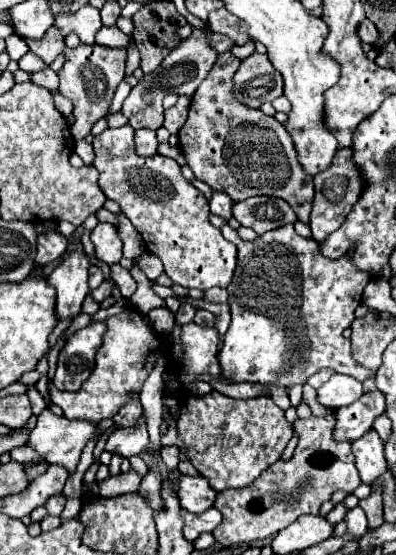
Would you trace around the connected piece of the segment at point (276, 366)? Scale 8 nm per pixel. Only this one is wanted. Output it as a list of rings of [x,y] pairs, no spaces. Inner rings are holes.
[[[225,224],[221,232],[237,246],[237,268],[231,284],[227,286],[233,318],[219,354],[221,376],[231,378],[233,382],[261,382],[265,386],[275,384],[281,388],[305,384],[307,378],[321,368],[333,368],[335,372],[357,378],[359,382],[375,376],[373,370],[367,370],[353,360],[351,342],[343,336],[343,330],[355,320],[355,308],[363,302],[365,286],[371,282],[371,274],[363,274],[363,270],[355,270],[355,266],[351,266],[351,254],[337,260],[327,258],[319,252],[319,244],[315,240],[301,238],[293,226],[281,226],[253,242],[241,240],[229,224]]]

